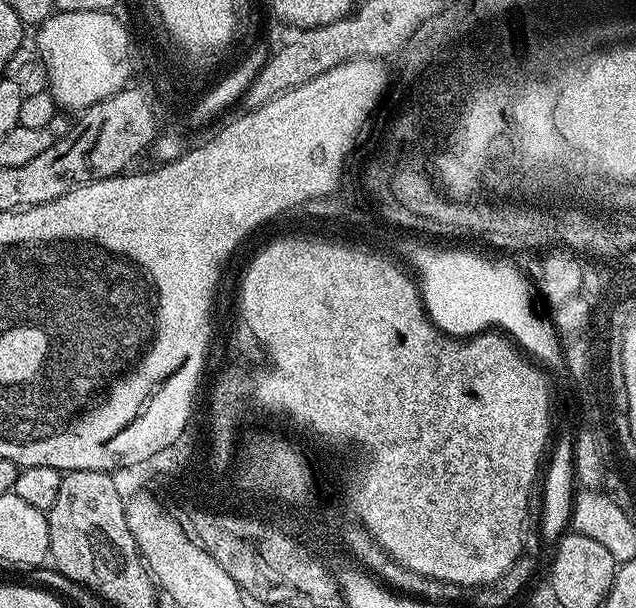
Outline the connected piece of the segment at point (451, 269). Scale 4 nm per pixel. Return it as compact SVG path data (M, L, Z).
M438 246L435 252L424 252L424 248L416 252L416 248L412 248L411 267L417 272L415 275L418 277L418 291L424 308L428 311L428 317L449 336L467 338L485 330L496 329L511 337L529 357L535 358L541 365L561 363L560 340L553 322L548 318L543 320L532 309L532 292L528 289L530 280L519 271L515 263L503 264L500 260L487 260L476 252L459 252L456 248Z

